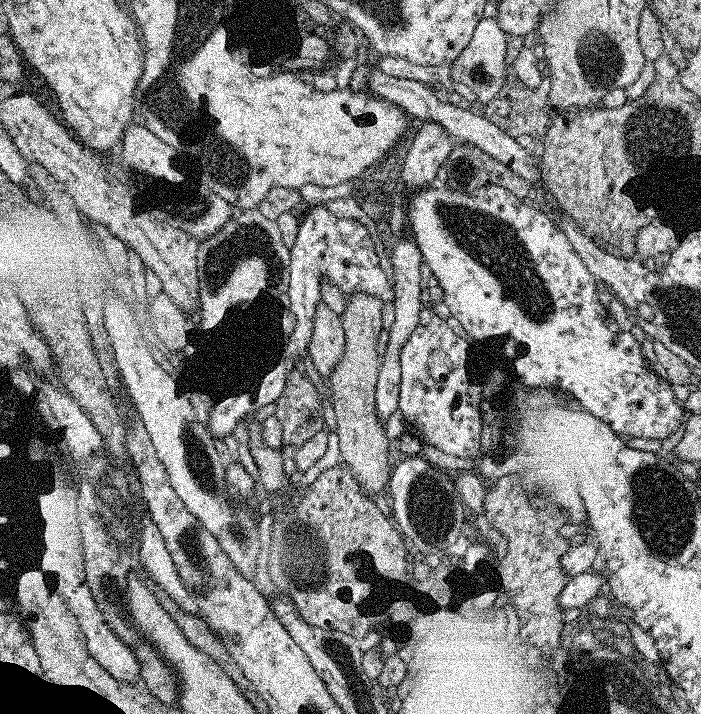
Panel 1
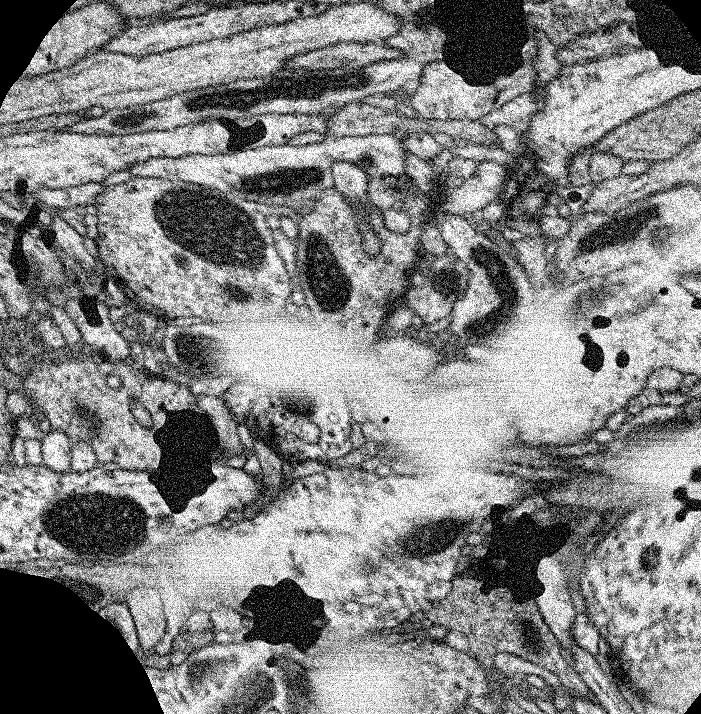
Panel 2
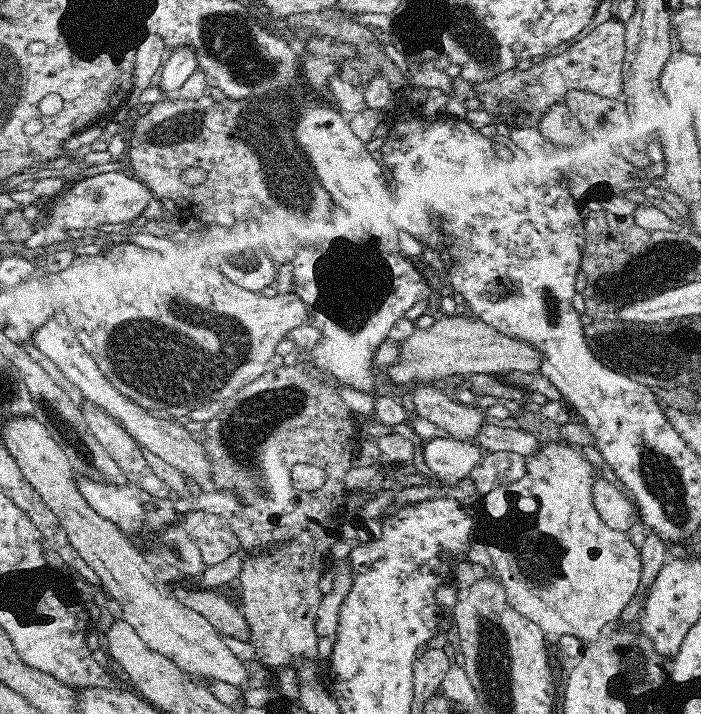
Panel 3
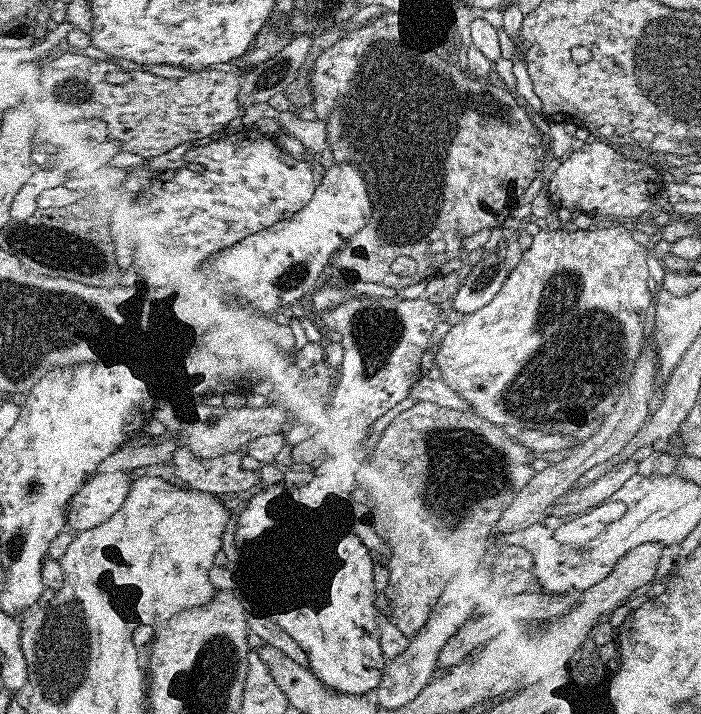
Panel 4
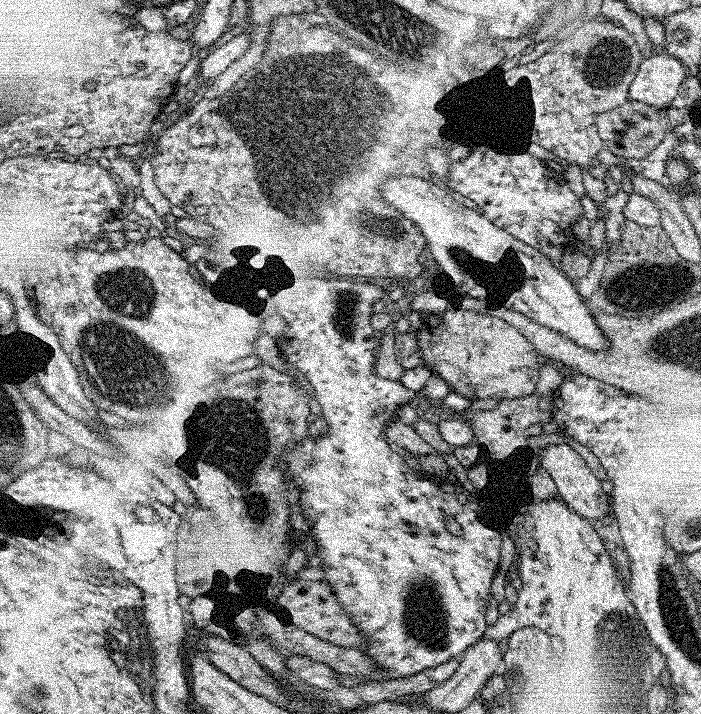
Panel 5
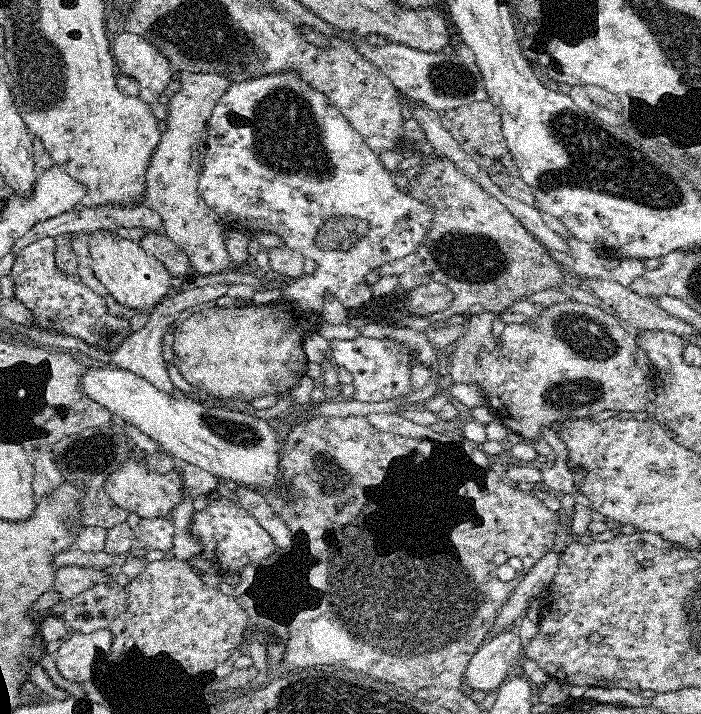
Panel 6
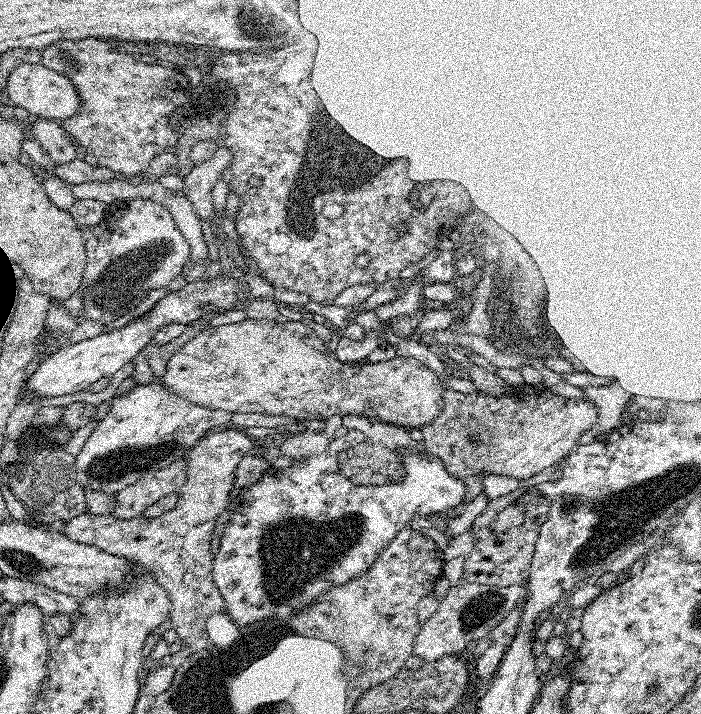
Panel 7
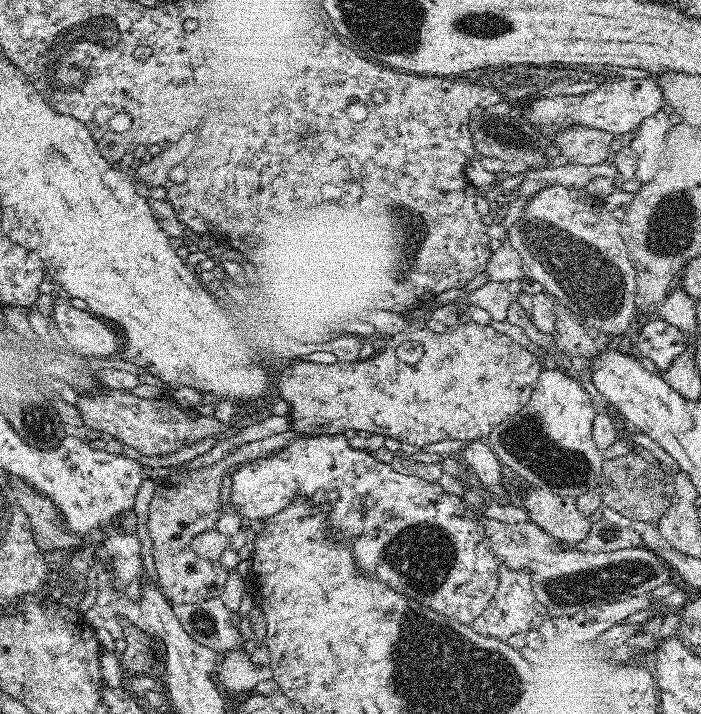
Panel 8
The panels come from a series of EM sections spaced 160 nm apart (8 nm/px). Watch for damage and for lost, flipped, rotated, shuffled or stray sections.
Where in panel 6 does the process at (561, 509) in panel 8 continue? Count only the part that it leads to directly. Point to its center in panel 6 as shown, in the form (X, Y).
(175, 260)

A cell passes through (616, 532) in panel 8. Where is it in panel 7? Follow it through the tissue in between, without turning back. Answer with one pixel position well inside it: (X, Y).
(175, 546)

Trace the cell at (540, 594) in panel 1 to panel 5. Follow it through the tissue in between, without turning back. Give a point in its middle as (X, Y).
(317, 133)

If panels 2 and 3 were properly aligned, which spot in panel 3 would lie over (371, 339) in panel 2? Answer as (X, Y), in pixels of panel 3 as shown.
(361, 381)

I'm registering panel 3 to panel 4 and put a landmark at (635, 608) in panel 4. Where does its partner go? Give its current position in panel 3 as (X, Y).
(91, 596)

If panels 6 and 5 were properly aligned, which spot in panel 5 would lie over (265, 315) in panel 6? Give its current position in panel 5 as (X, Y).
(434, 389)

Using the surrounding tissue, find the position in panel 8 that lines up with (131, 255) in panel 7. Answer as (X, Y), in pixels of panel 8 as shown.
(578, 248)

